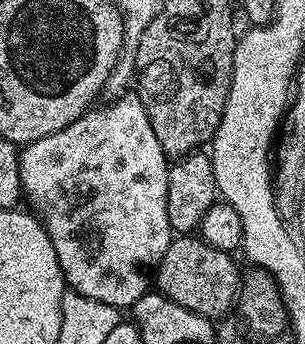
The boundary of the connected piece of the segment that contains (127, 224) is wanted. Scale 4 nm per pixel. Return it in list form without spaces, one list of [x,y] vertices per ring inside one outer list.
[[[135,92],[107,103],[105,109],[89,108],[70,127],[23,146],[19,150],[20,187],[50,235],[65,284],[86,298],[128,309],[149,290],[153,271],[174,239],[170,215],[166,215],[170,158],[158,143],[146,107]]]

